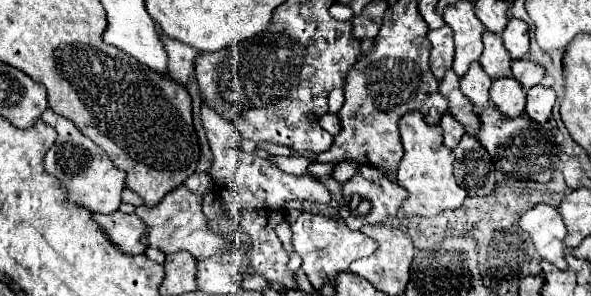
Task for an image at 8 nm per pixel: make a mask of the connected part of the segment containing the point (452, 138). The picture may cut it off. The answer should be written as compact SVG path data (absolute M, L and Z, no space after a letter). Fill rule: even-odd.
M445 112L445 114L443 114L443 118L441 118L439 126L443 128L445 146L447 146L447 148L455 148L455 146L459 144L461 136L465 134L465 128L463 128L463 126L453 118L453 114L449 114L449 112Z

